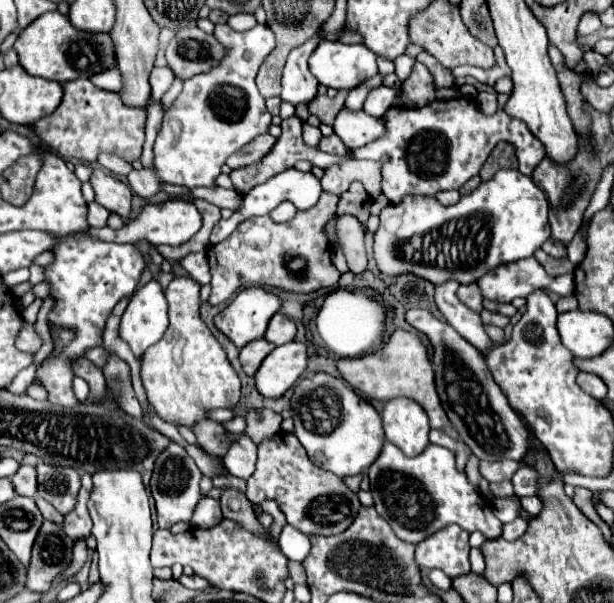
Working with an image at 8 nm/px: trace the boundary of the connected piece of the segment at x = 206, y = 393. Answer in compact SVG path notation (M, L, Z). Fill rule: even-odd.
M175 276L165 288L169 302L169 328L165 336L141 356L141 380L147 400L171 424L193 426L209 408L233 408L241 396L241 382L223 348L199 318L199 284L189 276Z

